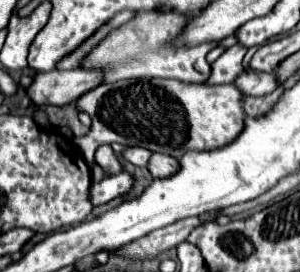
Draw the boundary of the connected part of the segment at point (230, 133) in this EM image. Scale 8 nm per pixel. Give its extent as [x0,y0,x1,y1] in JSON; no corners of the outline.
[61,79,245,167]

